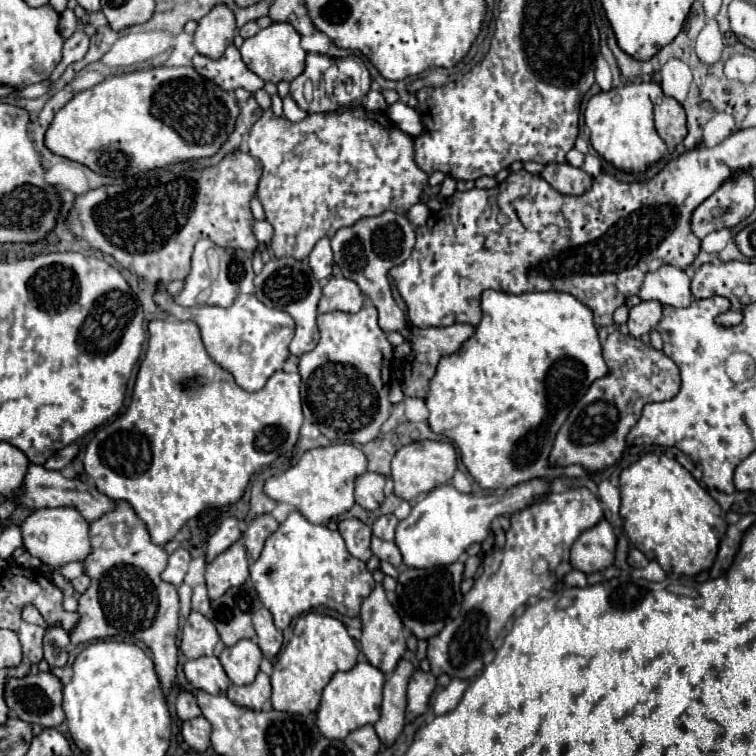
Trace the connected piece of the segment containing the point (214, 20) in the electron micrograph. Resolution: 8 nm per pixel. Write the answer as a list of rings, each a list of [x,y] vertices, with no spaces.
[[[216,5],[204,19],[200,19],[194,33],[194,47],[200,55],[210,59],[222,57],[228,45],[232,45],[236,29],[234,13],[226,5]]]

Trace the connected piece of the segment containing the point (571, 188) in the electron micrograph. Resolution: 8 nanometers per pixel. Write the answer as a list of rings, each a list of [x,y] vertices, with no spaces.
[[[550,163],[544,167],[540,175],[562,195],[582,195],[592,185],[590,175],[586,175],[582,169],[576,169],[568,163],[562,163],[562,165]]]

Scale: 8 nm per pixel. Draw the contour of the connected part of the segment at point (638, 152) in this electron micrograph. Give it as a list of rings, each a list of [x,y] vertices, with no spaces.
[[[630,83],[606,93],[598,93],[588,101],[584,121],[590,129],[590,143],[596,153],[616,169],[644,173],[646,167],[656,165],[666,153],[666,143],[654,131],[652,121],[654,91],[660,91],[656,83]]]

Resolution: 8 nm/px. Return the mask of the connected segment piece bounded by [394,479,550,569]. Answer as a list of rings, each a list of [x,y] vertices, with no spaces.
[[[532,479],[528,483],[520,483],[504,491],[504,495],[462,495],[452,485],[442,485],[430,491],[422,501],[412,507],[412,513],[398,523],[396,527],[396,547],[402,553],[402,561],[412,569],[428,569],[440,567],[458,561],[458,557],[472,545],[482,543],[490,533],[490,523],[494,517],[512,515],[528,507],[532,501],[546,495],[550,483],[548,479]]]

